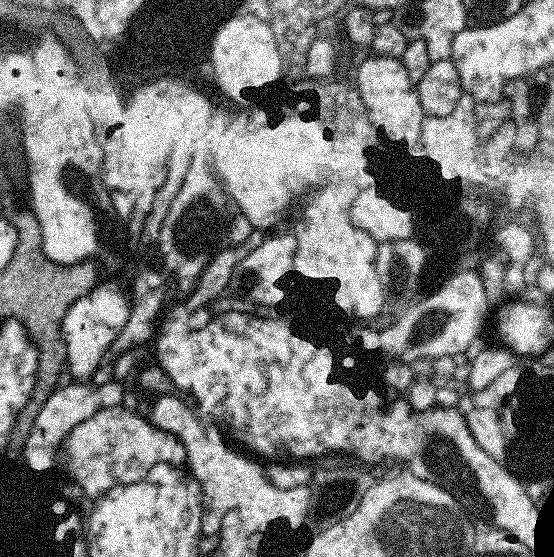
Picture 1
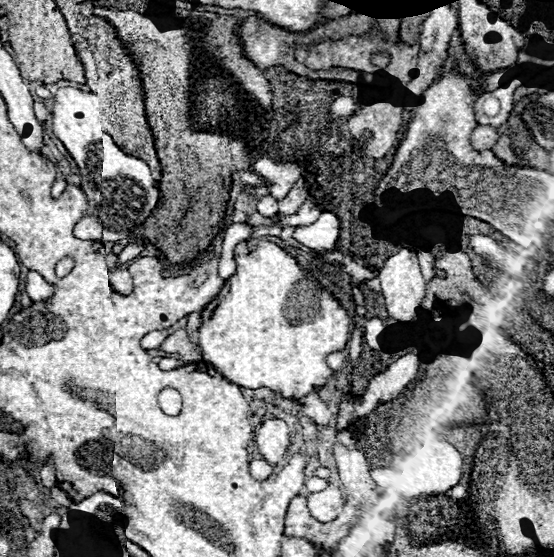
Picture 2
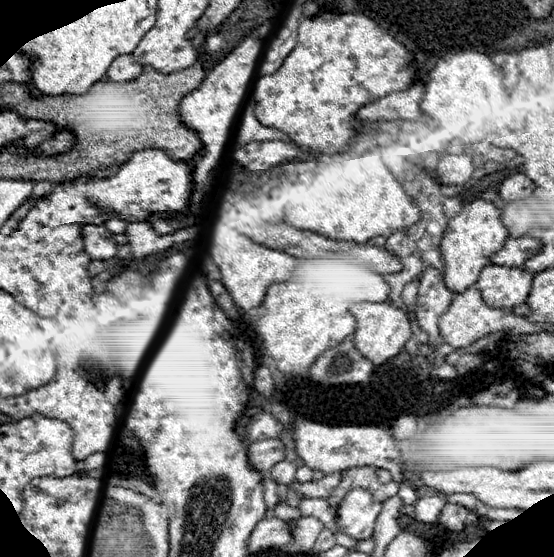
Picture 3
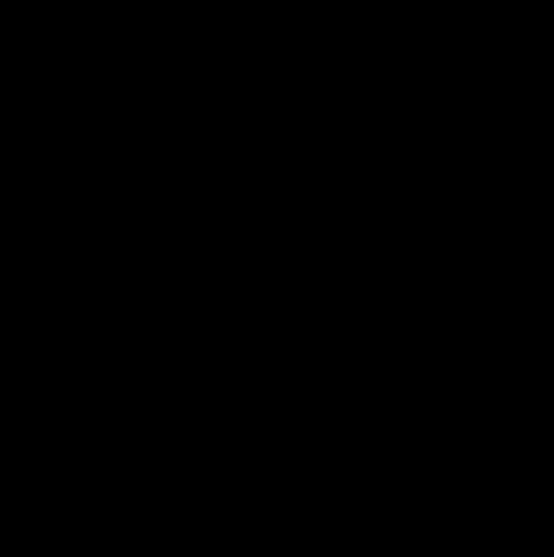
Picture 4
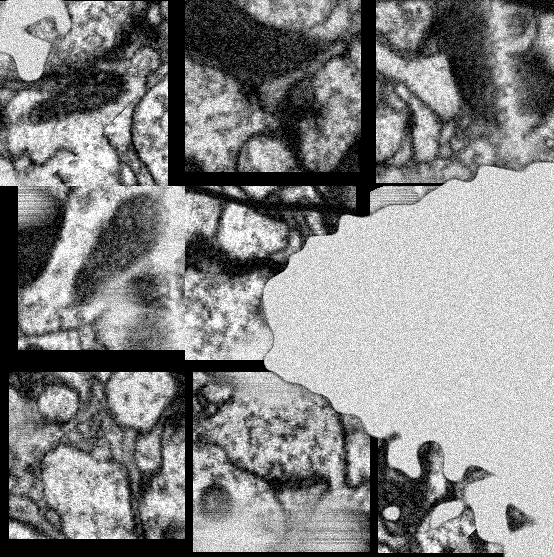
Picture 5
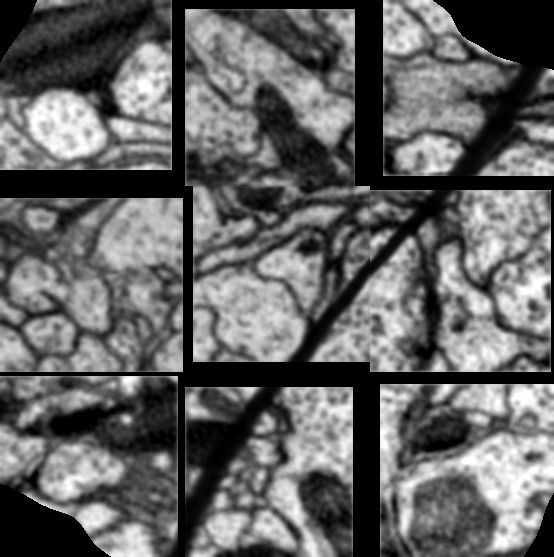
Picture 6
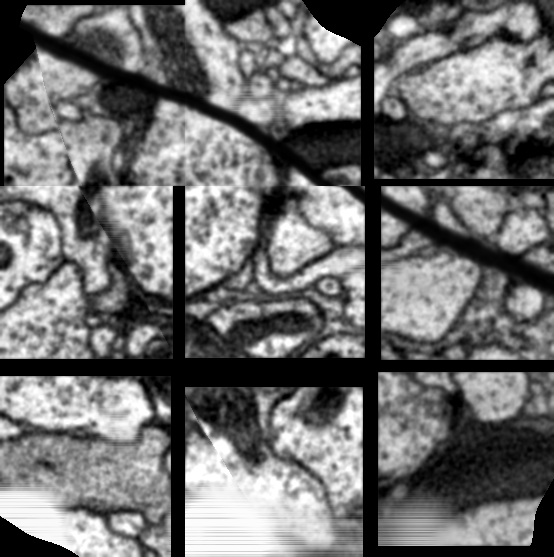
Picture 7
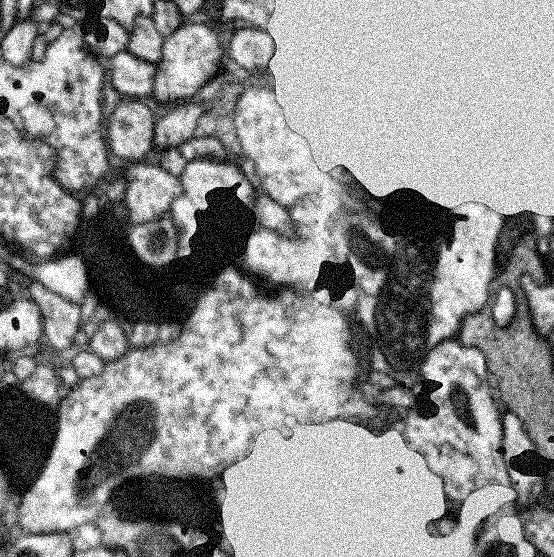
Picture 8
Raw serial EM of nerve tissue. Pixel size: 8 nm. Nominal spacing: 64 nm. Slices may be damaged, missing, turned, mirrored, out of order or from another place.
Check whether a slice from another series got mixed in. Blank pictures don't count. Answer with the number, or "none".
2

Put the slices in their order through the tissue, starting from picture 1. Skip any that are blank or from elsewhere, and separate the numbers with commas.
1, 6, 3, 7, 5, 8

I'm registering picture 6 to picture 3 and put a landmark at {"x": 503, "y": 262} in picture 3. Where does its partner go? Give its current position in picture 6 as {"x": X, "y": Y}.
{"x": 45, "y": 308}

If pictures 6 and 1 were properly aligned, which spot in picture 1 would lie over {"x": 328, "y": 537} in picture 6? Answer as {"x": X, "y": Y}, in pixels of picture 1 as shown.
{"x": 471, "y": 468}

